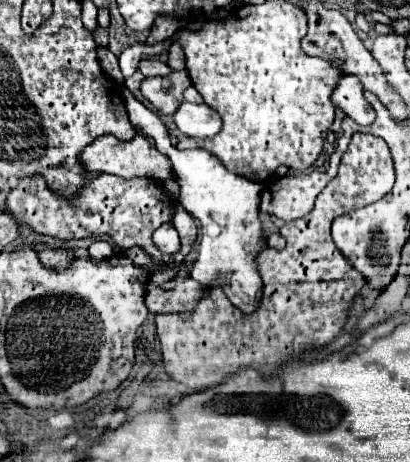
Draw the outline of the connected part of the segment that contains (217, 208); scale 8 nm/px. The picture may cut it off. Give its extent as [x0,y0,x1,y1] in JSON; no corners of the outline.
[124,90,268,298]

